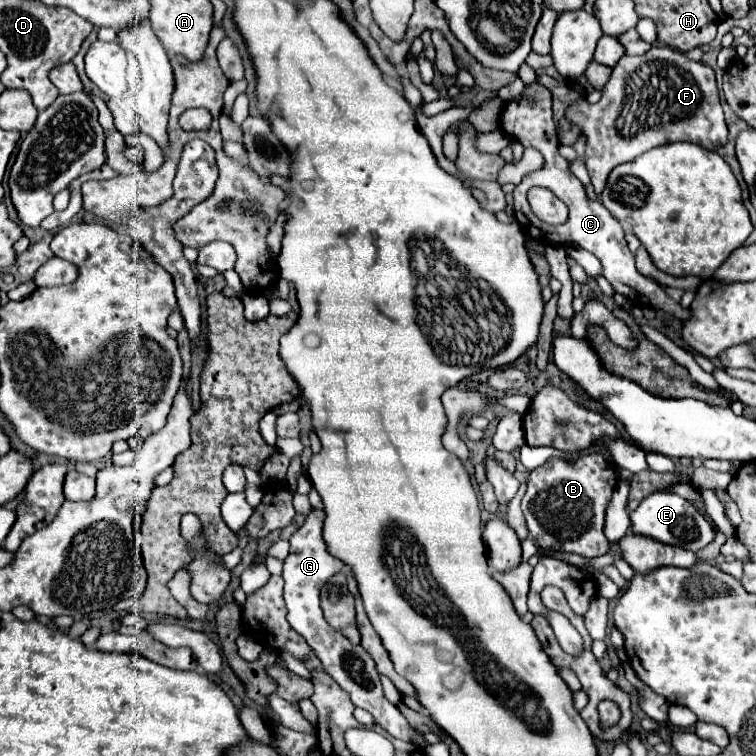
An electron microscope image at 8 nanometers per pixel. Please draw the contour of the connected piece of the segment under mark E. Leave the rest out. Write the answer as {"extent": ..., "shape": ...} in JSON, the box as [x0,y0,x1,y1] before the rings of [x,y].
{"extent":[631,491,715,553],"shape":[[[657,491],[645,497],[639,503],[639,507],[631,513],[631,523],[633,523],[633,531],[639,535],[647,535],[659,539],[661,543],[683,547],[695,553],[715,539],[711,523],[689,501],[675,495],[673,491]]]}

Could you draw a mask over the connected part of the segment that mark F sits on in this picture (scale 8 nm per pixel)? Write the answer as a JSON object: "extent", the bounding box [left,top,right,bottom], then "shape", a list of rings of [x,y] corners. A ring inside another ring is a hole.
{"extent":[567,47,727,195],"shape":[[[653,47],[645,55],[631,57],[625,55],[619,59],[619,63],[613,67],[613,75],[607,81],[607,85],[601,89],[603,97],[599,103],[591,105],[585,99],[575,101],[567,109],[569,123],[581,127],[581,133],[587,139],[585,145],[585,165],[591,177],[591,183],[595,185],[595,193],[601,195],[607,175],[613,167],[633,161],[641,153],[675,141],[691,141],[697,143],[709,151],[717,151],[721,145],[727,143],[727,125],[723,119],[723,109],[719,105],[719,91],[715,83],[715,73],[705,63],[691,61],[685,57],[685,53],[671,49],[671,47]]]}

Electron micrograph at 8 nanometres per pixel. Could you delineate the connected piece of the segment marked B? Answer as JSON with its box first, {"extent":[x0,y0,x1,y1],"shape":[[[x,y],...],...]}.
{"extent":[521,453,617,559],"shape":[[[599,453],[579,457],[575,465],[551,457],[547,463],[533,469],[527,481],[527,493],[521,501],[531,539],[541,549],[577,553],[587,559],[605,555],[609,551],[609,541],[603,535],[605,509],[617,485],[617,473],[613,469],[615,467],[609,461],[603,461]]]}

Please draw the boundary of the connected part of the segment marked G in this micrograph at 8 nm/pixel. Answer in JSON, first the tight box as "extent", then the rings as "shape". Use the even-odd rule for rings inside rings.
{"extent":[283,509,429,747],"shape":[[[313,509],[309,513],[309,517],[305,519],[305,523],[289,539],[291,551],[289,551],[289,557],[285,559],[285,565],[283,565],[283,579],[285,579],[285,595],[283,597],[285,597],[285,603],[287,603],[287,621],[307,641],[307,645],[313,649],[313,653],[321,661],[325,673],[331,675],[335,679],[335,683],[343,691],[349,693],[355,707],[361,707],[361,709],[369,711],[373,715],[375,723],[381,725],[395,739],[409,741],[409,743],[415,743],[419,747],[427,747],[429,743],[425,741],[423,733],[415,731],[405,721],[401,711],[385,699],[383,687],[381,687],[381,681],[379,681],[379,673],[375,669],[375,661],[371,659],[371,655],[361,645],[351,645],[337,629],[333,629],[323,619],[321,605],[319,605],[319,589],[323,587],[323,583],[327,583],[329,577],[339,573],[345,565],[341,559],[335,559],[327,551],[327,545],[325,545],[323,535],[321,535],[323,521],[325,521],[325,511],[323,509]]]}

